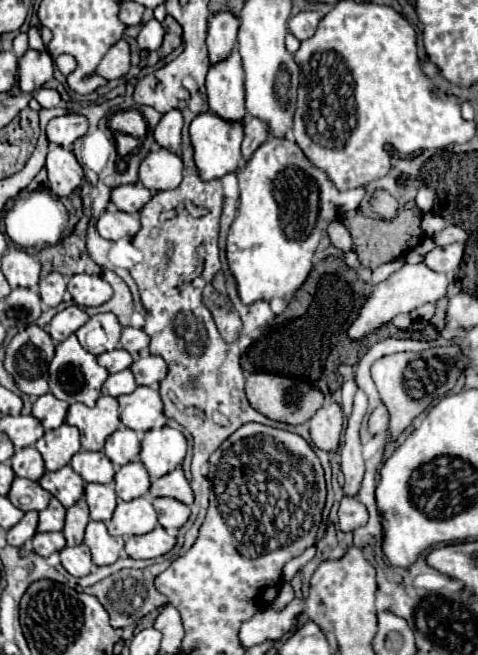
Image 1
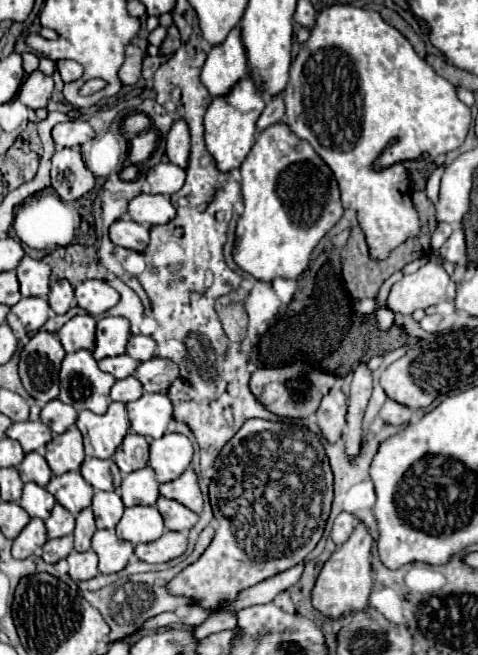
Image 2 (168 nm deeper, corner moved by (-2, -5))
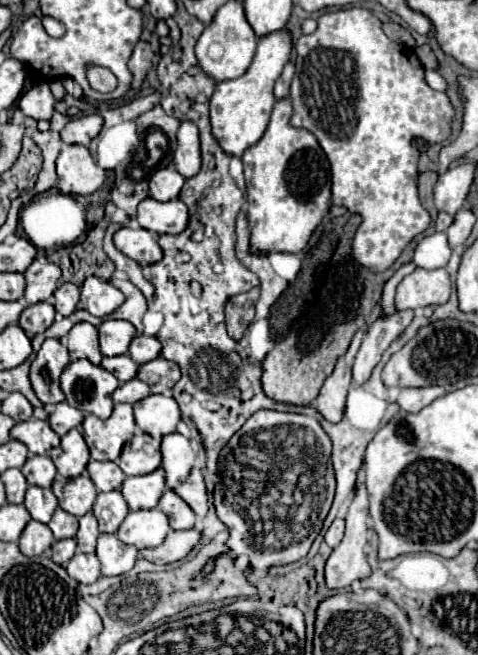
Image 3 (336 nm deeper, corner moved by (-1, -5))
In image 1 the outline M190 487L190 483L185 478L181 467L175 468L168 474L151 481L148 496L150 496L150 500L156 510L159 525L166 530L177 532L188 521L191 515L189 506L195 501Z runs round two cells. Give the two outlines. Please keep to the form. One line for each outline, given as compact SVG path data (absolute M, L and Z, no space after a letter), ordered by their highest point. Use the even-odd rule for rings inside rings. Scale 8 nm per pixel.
M178 467L168 472L168 474L151 481L148 496L150 498L174 498L174 500L183 502L189 507L195 501L190 487L182 468Z
M150 498L157 513L160 526L171 532L177 532L188 521L190 507L174 498Z

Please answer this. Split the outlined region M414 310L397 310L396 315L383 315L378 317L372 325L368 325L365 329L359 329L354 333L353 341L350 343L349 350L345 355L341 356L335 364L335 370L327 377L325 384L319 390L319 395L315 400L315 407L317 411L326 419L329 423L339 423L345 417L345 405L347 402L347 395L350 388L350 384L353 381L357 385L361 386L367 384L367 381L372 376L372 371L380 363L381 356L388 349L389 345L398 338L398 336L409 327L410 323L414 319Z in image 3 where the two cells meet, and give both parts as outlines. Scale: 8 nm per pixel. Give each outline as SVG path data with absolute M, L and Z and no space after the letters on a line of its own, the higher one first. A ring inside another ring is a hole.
M409 309L397 310L396 315L380 316L372 325L365 328L364 339L362 339L352 368L352 380L357 385L367 384L385 350L404 329L409 327L415 313L414 310Z
M359 329L354 333L349 350L337 360L335 370L327 377L315 400L317 411L329 423L339 423L345 417L347 392L352 382L352 368L362 339L364 339L364 332L365 329Z

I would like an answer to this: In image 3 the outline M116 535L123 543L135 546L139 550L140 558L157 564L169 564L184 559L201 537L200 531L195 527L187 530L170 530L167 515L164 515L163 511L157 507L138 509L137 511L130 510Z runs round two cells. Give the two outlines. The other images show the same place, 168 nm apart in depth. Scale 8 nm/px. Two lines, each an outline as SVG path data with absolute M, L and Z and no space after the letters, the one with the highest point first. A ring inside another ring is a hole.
M155 507L154 509L130 510L116 535L123 543L140 550L161 545L169 530L167 515Z
M196 528L187 530L169 530L166 538L157 547L140 549L140 558L150 563L173 563L187 557L200 540L201 534Z

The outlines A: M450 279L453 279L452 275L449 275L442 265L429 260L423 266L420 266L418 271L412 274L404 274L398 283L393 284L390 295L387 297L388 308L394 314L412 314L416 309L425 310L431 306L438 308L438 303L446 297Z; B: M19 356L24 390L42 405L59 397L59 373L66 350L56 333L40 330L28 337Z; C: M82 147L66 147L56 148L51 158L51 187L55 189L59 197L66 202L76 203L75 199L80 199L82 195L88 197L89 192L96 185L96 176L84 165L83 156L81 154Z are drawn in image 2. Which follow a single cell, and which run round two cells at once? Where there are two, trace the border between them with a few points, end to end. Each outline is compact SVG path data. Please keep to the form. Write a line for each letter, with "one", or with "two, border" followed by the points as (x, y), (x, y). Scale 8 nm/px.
A: one
B: one
C: one

